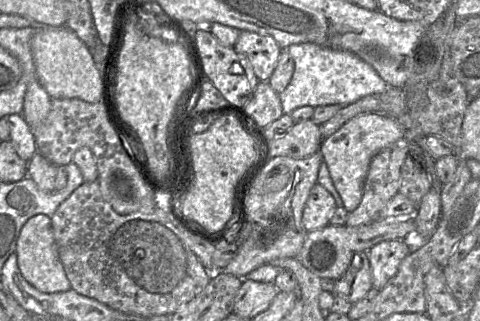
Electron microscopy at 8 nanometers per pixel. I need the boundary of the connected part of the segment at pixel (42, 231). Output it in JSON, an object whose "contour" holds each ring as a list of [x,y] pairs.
{"contour":[[[37,214],[23,225],[16,243],[18,267],[32,286],[44,293],[65,292],[71,289],[64,267],[58,255],[52,230],[51,217]]]}

